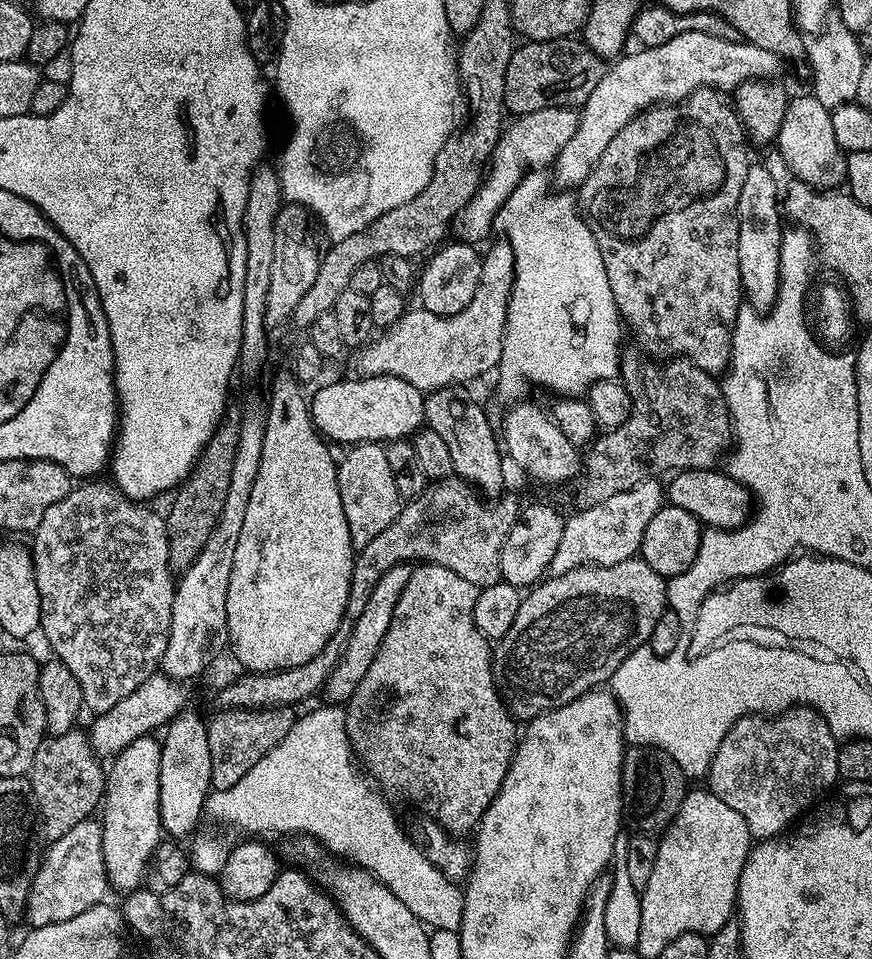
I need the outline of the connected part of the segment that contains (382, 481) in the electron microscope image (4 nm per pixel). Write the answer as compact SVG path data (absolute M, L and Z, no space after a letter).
M380 442L353 443L348 448L346 458L342 458L342 462L337 467L336 477L338 478L338 494L342 498L342 514L346 514L346 526L350 530L353 549L362 549L394 522L402 507L396 475L390 466L390 458L386 458L385 445Z

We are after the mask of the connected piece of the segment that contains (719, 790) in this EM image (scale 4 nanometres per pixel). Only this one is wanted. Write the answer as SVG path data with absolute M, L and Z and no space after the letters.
M793 706L771 718L764 714L744 716L735 720L726 738L716 744L716 753L708 767L706 788L722 798L726 806L731 806L733 810L738 810L738 814L742 814L753 838L757 841L771 840L773 836L789 831L801 819L799 816L832 783L837 783L840 775L839 753L837 738L824 720L824 715L811 706Z

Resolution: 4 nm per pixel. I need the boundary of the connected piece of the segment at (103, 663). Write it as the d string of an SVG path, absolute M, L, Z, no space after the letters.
M80 482L72 487L66 494L66 498L61 498L58 502L54 502L54 506L49 506L46 510L46 514L42 514L42 522L38 522L35 532L31 533L30 551L32 553L32 565L36 571L36 581L38 582L38 598L40 599L40 627L39 631L44 632L44 640L52 647L51 655L55 659L60 660L65 666L74 674L74 678L78 678L78 682L82 686L82 694L84 695L84 707L92 714L104 713L111 710L112 707L117 706L118 702L122 701L122 698L126 698L127 695L134 693L134 690L138 689L142 683L146 682L148 678L158 672L164 659L164 650L166 648L166 642L168 641L168 635L170 634L170 618L172 617L172 607L174 606L174 594L176 593L177 581L174 579L174 573L170 566L170 554L168 553L168 525L165 517L160 516L154 509L148 508L152 506L145 506L143 503L132 500L128 496L122 495L111 483L105 482L105 484L96 484L100 482Z

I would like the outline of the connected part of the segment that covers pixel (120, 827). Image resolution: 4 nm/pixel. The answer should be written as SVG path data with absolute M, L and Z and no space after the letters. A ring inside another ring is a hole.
M149 734L130 742L111 761L106 772L102 801L103 854L108 882L113 889L131 894L141 887L144 871L149 871L162 839L160 817L160 762L162 744ZM156 738L156 740L155 740Z

